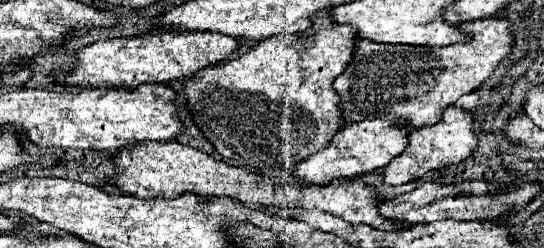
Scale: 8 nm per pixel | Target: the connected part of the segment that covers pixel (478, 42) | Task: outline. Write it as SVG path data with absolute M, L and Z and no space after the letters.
M487 17L471 23L461 25L463 31L471 33L469 43L449 45L449 47L407 47L407 45L383 45L361 39L355 49L355 57L349 67L335 79L335 91L341 95L341 109L343 119L347 123L363 121L367 117L381 117L381 115L397 115L405 117L413 127L425 127L439 121L439 115L453 105L461 95L467 95L479 89L495 71L495 67L511 55L513 49L513 29L511 23L503 17Z

